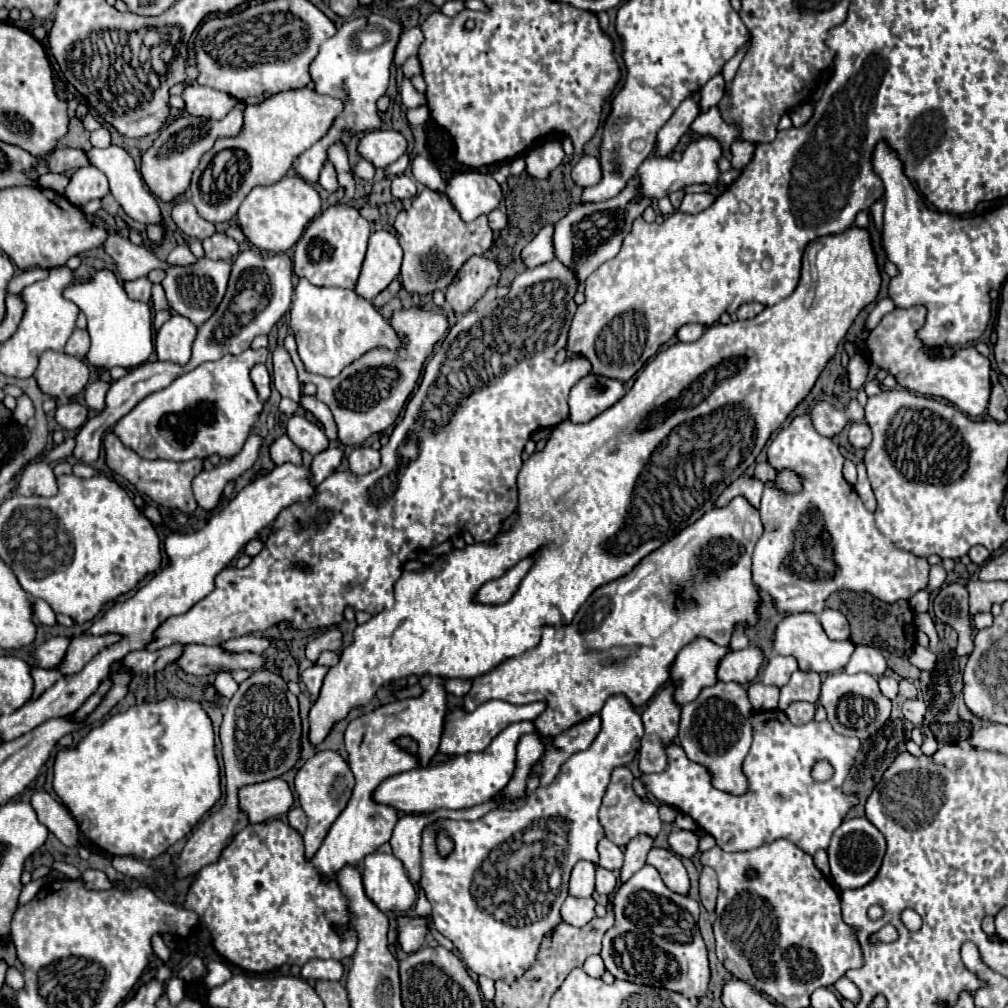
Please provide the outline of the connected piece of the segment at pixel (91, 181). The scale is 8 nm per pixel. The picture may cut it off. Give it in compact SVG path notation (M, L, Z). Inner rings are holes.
M94 166L78 168L70 176L70 182L64 190L64 196L76 206L84 206L88 200L94 200L94 198L102 200L108 194L110 194L108 178Z

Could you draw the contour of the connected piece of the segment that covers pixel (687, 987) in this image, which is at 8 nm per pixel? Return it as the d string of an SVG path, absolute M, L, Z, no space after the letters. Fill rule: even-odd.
M646 864L618 888L614 912L614 928L606 930L600 952L606 970L618 980L666 988L698 1004L706 996L710 982L708 950L698 930L698 902L668 890L658 870Z

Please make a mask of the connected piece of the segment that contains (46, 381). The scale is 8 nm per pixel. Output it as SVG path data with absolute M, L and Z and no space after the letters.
M48 350L40 356L34 378L38 380L38 386L44 394L52 398L74 398L84 390L88 382L88 368L74 356Z

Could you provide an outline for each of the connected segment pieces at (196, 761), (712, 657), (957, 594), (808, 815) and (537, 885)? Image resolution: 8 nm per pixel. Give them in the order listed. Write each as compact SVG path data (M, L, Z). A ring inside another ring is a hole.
M164 698L152 704L136 704L92 728L76 748L58 752L54 790L90 842L114 856L154 860L182 840L222 796L212 720L196 700Z
M696 638L684 646L670 670L670 682L676 684L676 702L684 706L692 702L704 686L714 686L718 682L718 662L728 652L730 646L718 646L708 638Z
M946 584L934 596L934 614L944 624L958 632L958 656L968 656L972 652L972 616L968 612L968 590L960 584Z
M770 710L770 712L752 712L750 716L752 726L752 748L748 756L744 758L744 774L748 776L748 792L742 796L734 796L728 792L722 792L712 786L712 776L706 770L706 766L692 762L680 744L670 742L666 746L668 754L668 768L658 774L642 774L640 780L644 788L656 796L660 802L674 806L676 810L688 814L702 830L706 830L710 836L714 836L716 844L726 852L746 852L754 850L758 846L770 844L778 838L786 838L794 842L798 848L802 848L806 854L814 854L820 848L828 848L832 832L842 824L844 816L850 808L854 808L860 798L856 794L846 794L842 790L842 782L846 780L850 768L856 764L856 752L860 750L858 738L840 736L832 730L828 720L824 722L808 722L802 726L794 726L788 716L782 710ZM818 760L830 762L834 768L834 776L828 782L816 782L812 778L812 768Z
M624 694L608 698L600 716L602 730L592 742L592 746L584 752L572 754L562 764L554 782L546 788L538 786L522 808L490 810L474 822L440 818L428 824L422 832L420 886L428 902L432 904L434 928L442 936L452 940L464 964L474 974L484 974L492 980L506 982L520 978L534 964L544 934L548 934L562 922L560 906L568 896L568 878L572 866L578 860L598 864L596 846L604 838L604 830L598 820L598 808L610 782L610 772L614 766L628 764L634 758L634 754L640 750L640 740L644 736L642 718ZM440 830L446 832L446 836L454 842L454 850L448 856L440 856L436 848L436 834Z

